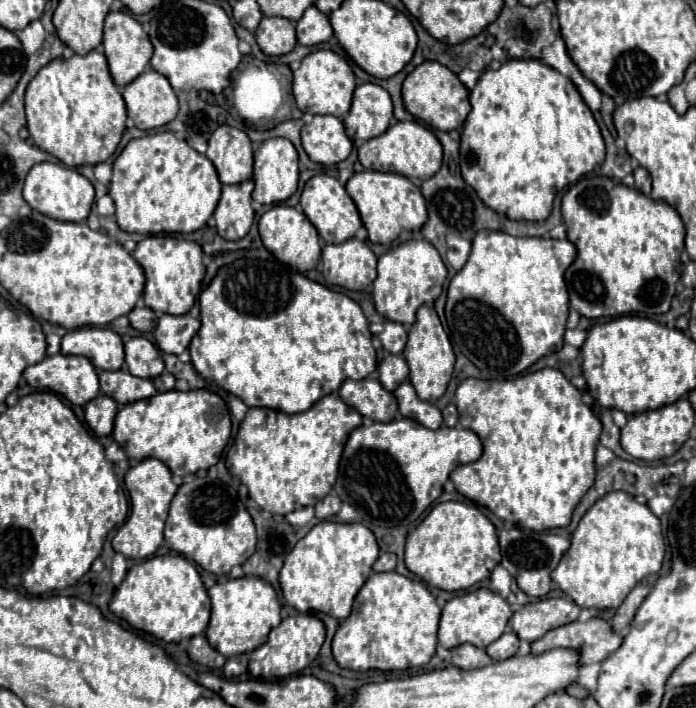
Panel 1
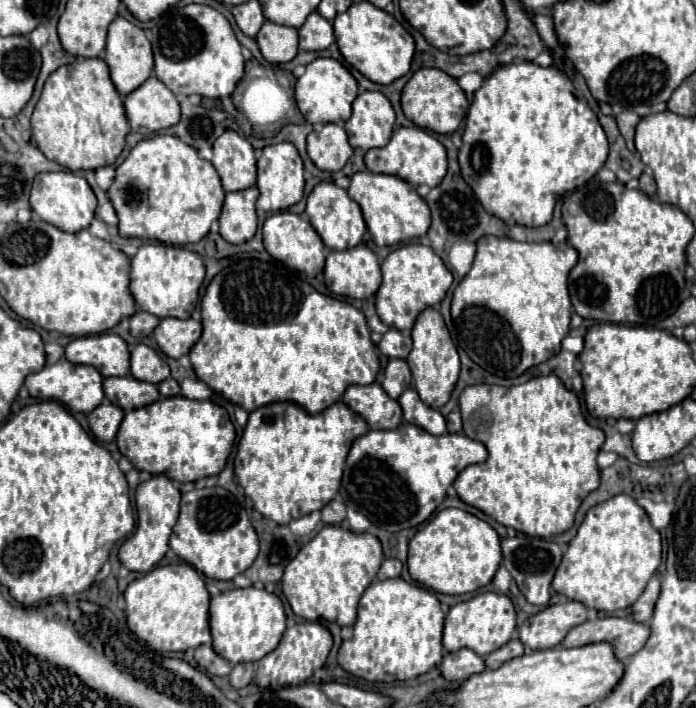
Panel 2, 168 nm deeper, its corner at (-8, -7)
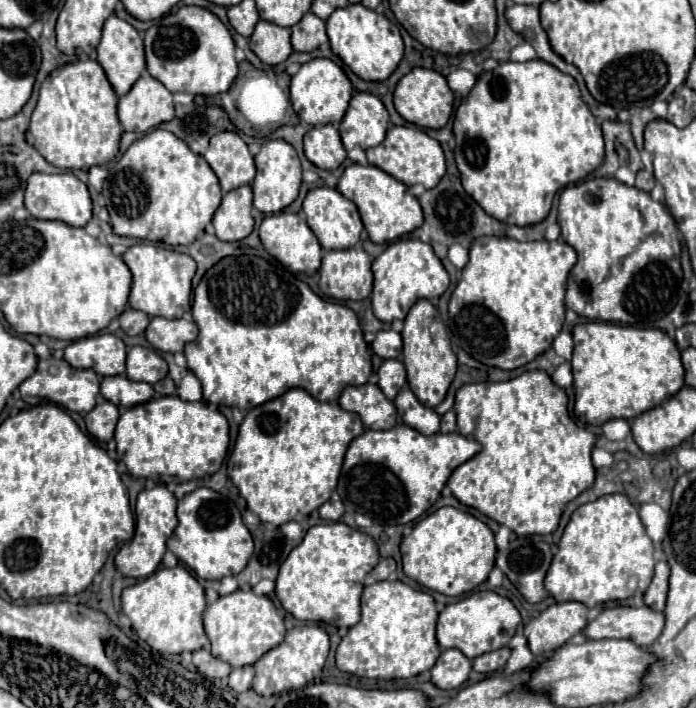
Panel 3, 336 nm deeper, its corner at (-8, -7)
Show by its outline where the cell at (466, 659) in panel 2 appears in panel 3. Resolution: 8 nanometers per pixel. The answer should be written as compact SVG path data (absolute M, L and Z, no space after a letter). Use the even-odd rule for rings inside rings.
M446 649L440 653L430 673L432 673L432 683L438 689L456 689L468 679L470 671L472 671L472 661L466 659L466 655L462 655L458 649Z

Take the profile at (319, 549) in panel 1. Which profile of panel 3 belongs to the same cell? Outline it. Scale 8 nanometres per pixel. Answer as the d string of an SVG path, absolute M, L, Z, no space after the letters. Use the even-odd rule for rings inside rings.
M342 521L314 525L306 531L302 543L296 545L288 559L280 565L274 593L282 607L300 621L324 621L334 627L352 627L360 621L360 595L364 589L364 579L378 565L378 561L378 545L370 535L352 529Z

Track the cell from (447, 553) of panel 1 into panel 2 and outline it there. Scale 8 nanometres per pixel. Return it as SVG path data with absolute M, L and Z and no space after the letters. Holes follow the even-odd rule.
M462 509L438 511L410 541L408 571L414 581L444 595L464 595L492 583L502 561L500 537L492 525Z

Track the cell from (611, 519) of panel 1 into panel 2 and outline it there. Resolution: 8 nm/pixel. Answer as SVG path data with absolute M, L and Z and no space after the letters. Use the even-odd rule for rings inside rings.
M622 493L586 513L576 537L568 543L552 589L568 599L584 603L588 609L626 609L640 597L660 563L662 537L658 529L652 527L646 511L630 495Z

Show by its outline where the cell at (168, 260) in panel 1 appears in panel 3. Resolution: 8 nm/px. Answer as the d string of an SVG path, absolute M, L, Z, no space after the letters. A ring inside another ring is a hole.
M138 243L130 247L122 259L132 273L132 291L128 297L132 309L144 311L150 317L160 315L166 319L178 319L190 311L192 277L196 273L196 261L190 255L168 251L150 243Z

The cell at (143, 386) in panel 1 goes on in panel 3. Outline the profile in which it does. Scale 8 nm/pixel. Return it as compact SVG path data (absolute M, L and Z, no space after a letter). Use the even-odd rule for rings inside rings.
M126 375L104 377L100 383L100 393L104 399L114 403L116 407L134 407L154 397L152 385L130 381Z

